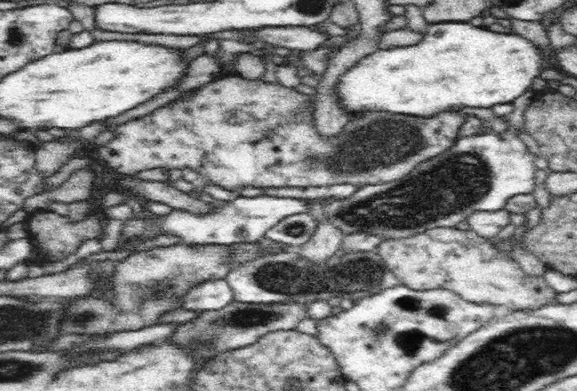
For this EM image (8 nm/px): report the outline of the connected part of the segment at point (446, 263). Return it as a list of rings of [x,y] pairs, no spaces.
[[[439,227],[411,237],[403,237],[403,239],[385,239],[376,248],[375,253],[383,259],[386,267],[396,275],[402,285],[414,291],[447,289],[473,303],[487,302],[497,304],[500,309],[523,310],[553,303],[552,300],[559,297],[547,286],[543,276],[527,275],[513,259],[495,250],[488,239],[477,236],[470,230],[459,232],[455,227]]]

